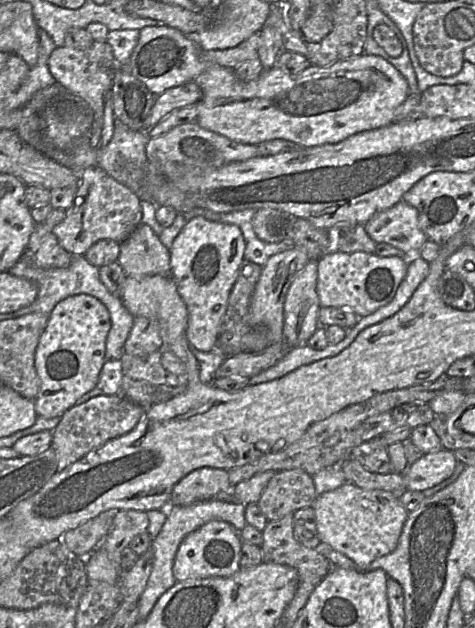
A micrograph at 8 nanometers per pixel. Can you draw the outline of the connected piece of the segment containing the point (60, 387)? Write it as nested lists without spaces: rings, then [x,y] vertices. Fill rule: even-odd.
[[[88,294],[69,296],[52,309],[34,358],[39,377],[38,394],[33,399],[37,416],[60,418],[97,385],[105,361],[106,340],[110,328],[110,316],[106,306]]]

